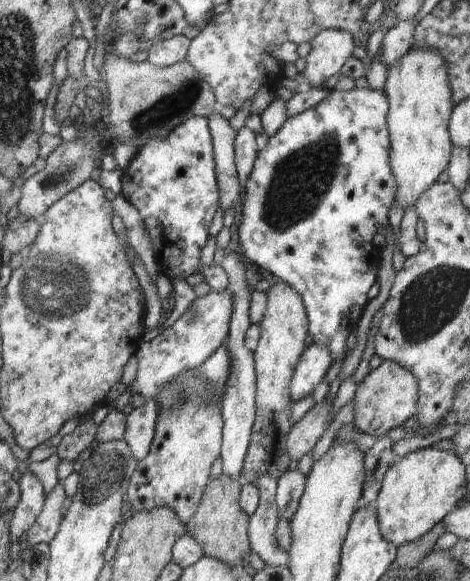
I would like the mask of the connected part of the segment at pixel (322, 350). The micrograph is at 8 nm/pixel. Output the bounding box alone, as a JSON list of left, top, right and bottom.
[288,343,332,403]

